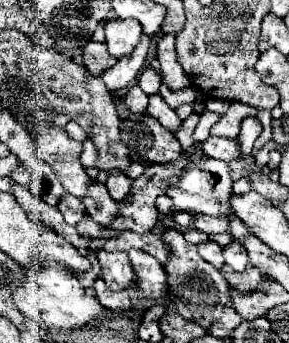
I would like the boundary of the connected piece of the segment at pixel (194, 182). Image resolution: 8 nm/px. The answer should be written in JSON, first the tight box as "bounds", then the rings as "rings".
{"bounds":[165,158,233,216],"rings":[[[207,158],[205,162],[197,164],[197,168],[193,164],[187,164],[181,178],[169,178],[165,194],[171,198],[175,210],[203,212],[209,216],[217,216],[217,214],[233,216],[231,206],[229,206],[229,198],[233,194],[233,180],[229,176],[229,166],[221,160]]]}

